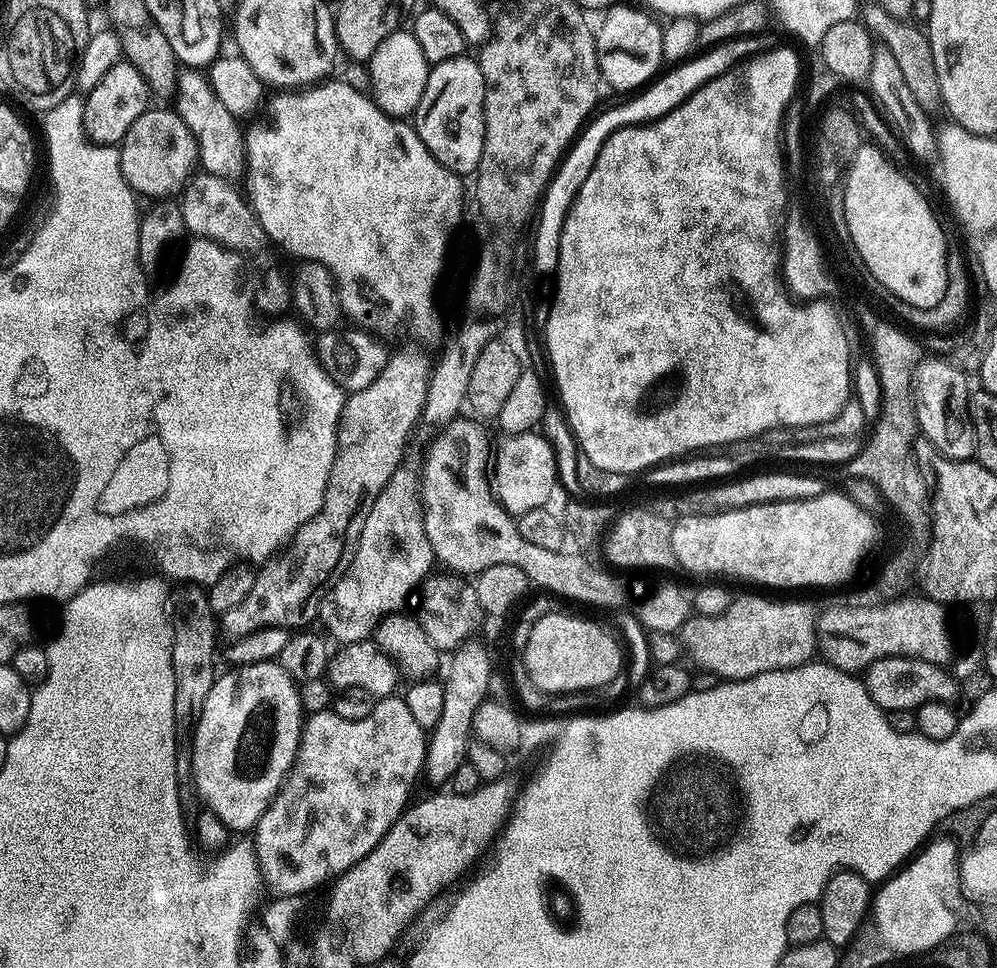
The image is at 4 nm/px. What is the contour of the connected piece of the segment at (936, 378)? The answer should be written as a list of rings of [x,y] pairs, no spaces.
[[[925,358],[912,376],[912,392],[916,401],[916,427],[940,451],[945,460],[971,460],[976,454],[976,435],[968,416],[968,380],[951,364],[951,359]]]

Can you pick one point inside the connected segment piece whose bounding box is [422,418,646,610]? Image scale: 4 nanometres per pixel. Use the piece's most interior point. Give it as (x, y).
(469, 531)

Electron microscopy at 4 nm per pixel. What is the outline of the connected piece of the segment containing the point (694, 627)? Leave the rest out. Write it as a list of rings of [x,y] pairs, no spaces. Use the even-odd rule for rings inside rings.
[[[737,595],[732,601],[732,605],[727,608],[722,614],[717,616],[701,616],[693,615],[692,619],[686,628],[688,632],[688,652],[697,660],[699,667],[708,672],[720,676],[721,681],[729,680],[745,680],[751,676],[757,676],[763,672],[770,670],[782,670],[783,668],[796,668],[799,664],[809,663],[813,659],[812,655],[817,655],[818,652],[818,614],[804,600],[767,600],[764,596],[739,596]]]

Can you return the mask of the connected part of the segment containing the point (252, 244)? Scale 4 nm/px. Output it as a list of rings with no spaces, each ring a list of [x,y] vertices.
[[[197,171],[182,189],[178,203],[182,210],[184,227],[193,237],[201,240],[217,240],[228,248],[251,254],[266,237],[258,218],[252,213],[245,193],[235,188],[231,179],[215,176],[212,172]]]

